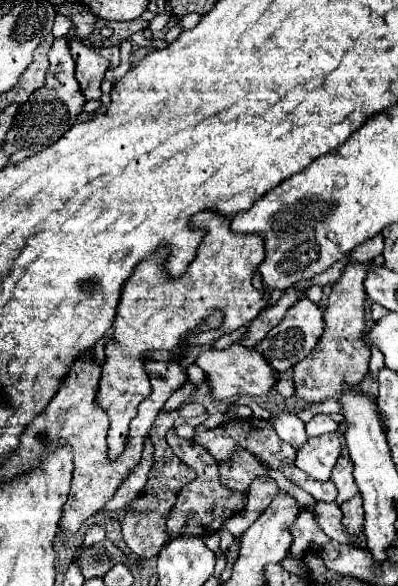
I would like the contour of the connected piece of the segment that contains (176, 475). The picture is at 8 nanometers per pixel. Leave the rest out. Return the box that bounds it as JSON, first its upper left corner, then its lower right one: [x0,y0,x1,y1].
[121,413,195,559]

